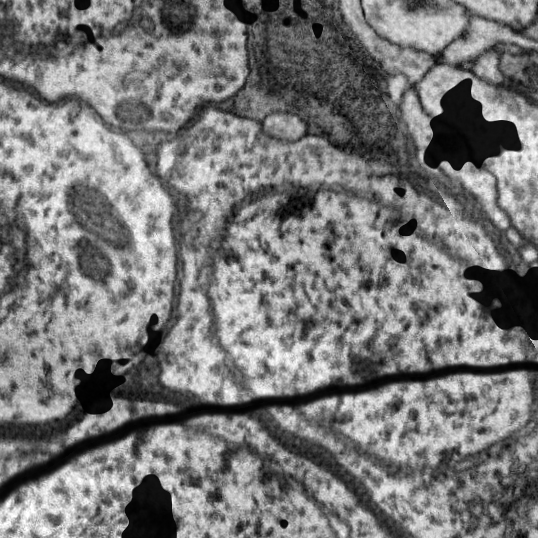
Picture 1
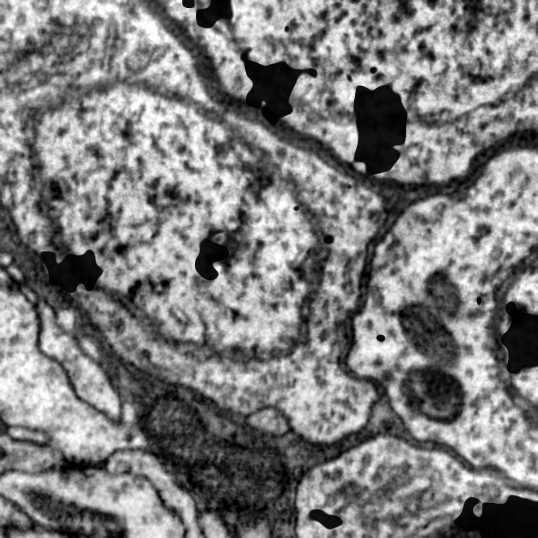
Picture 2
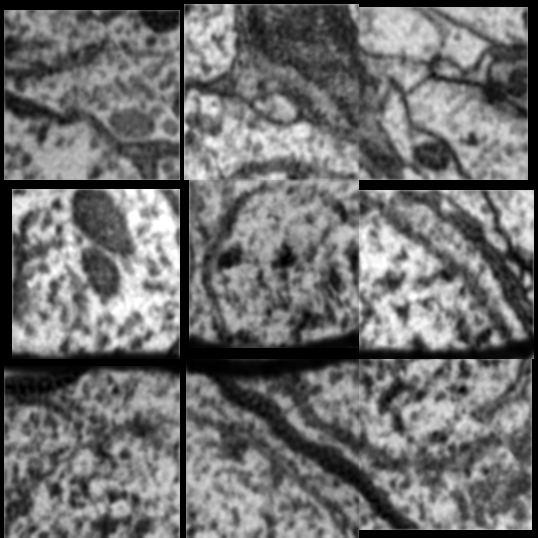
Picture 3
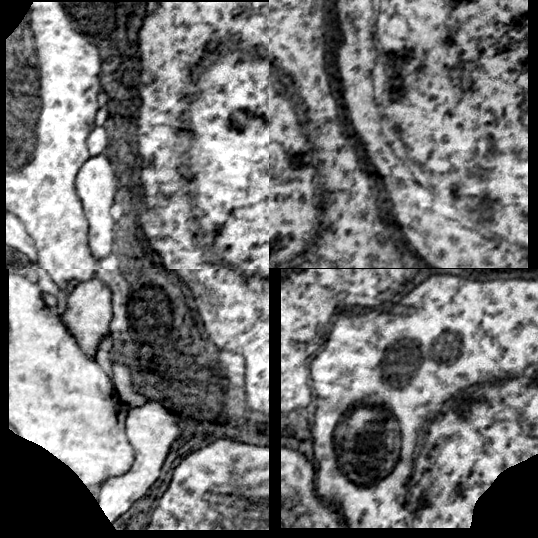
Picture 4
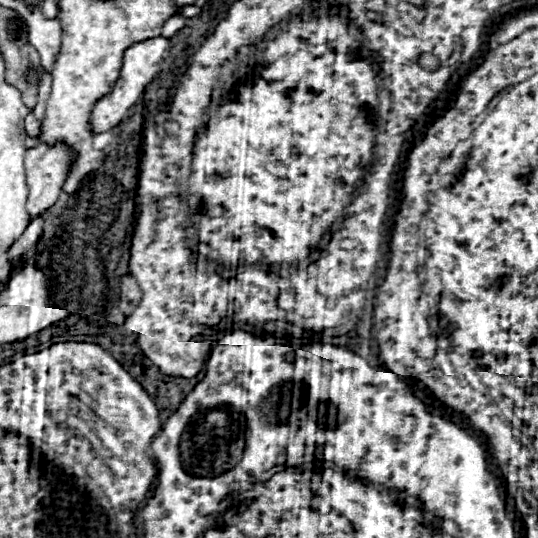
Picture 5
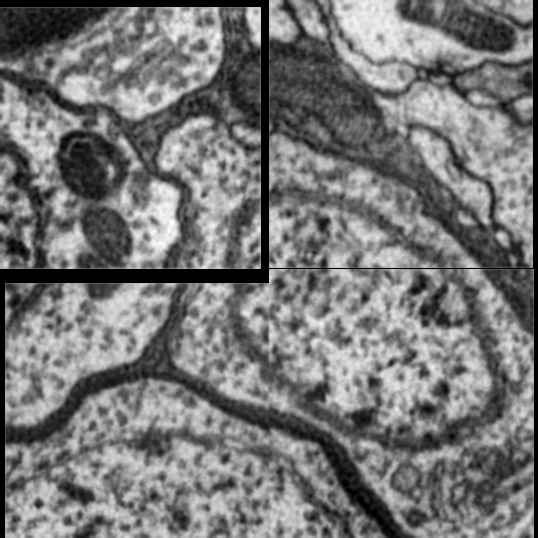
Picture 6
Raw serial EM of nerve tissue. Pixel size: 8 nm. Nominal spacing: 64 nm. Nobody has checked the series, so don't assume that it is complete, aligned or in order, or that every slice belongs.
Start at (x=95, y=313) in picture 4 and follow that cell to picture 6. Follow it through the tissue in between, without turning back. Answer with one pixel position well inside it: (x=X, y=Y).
(x=394, y=78)

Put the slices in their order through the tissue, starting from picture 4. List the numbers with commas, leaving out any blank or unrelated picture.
4, 5, 6, 2, 1, 3

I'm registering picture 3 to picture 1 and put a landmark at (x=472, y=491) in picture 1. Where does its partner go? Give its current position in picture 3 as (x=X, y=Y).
(x=470, y=472)

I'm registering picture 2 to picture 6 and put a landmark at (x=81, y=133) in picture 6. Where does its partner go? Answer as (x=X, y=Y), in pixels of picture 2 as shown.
(x=443, y=425)

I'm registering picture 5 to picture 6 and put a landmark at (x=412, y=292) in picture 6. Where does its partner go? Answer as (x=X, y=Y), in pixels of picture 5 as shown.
(x=243, y=98)

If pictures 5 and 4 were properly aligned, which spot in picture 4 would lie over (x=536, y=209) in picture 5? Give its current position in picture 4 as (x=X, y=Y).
(x=477, y=61)

